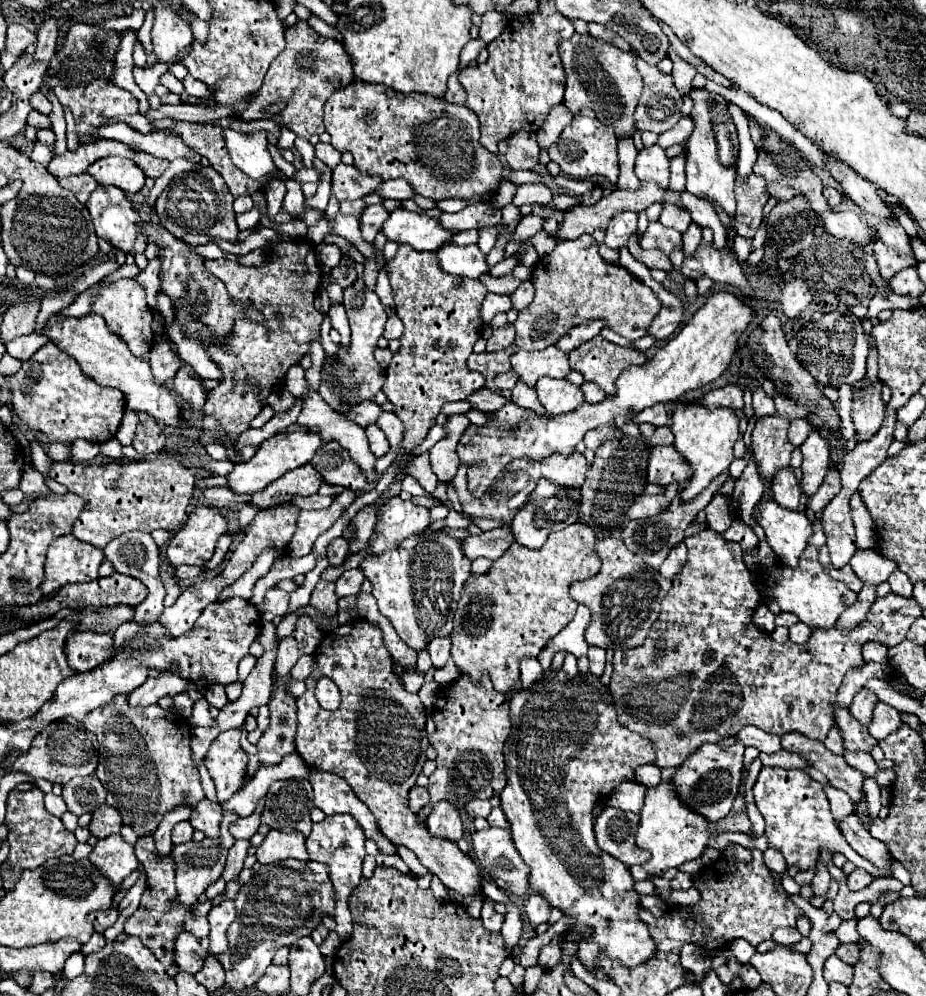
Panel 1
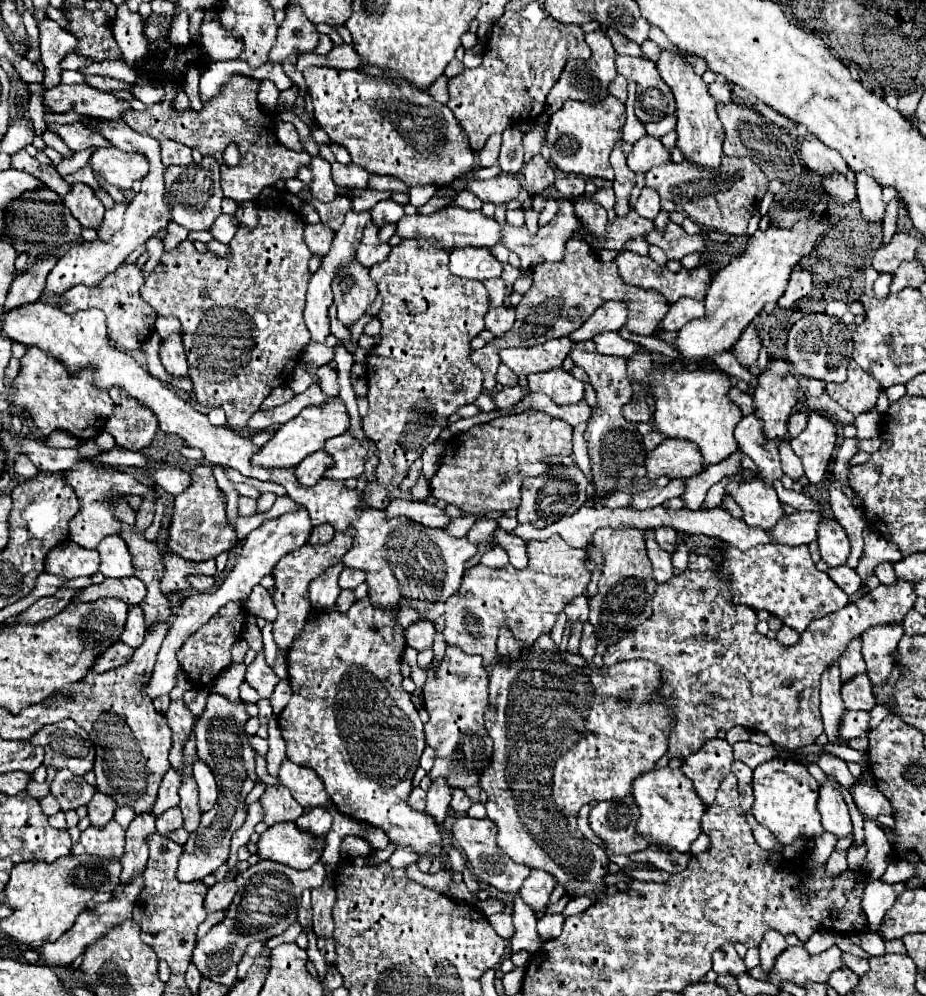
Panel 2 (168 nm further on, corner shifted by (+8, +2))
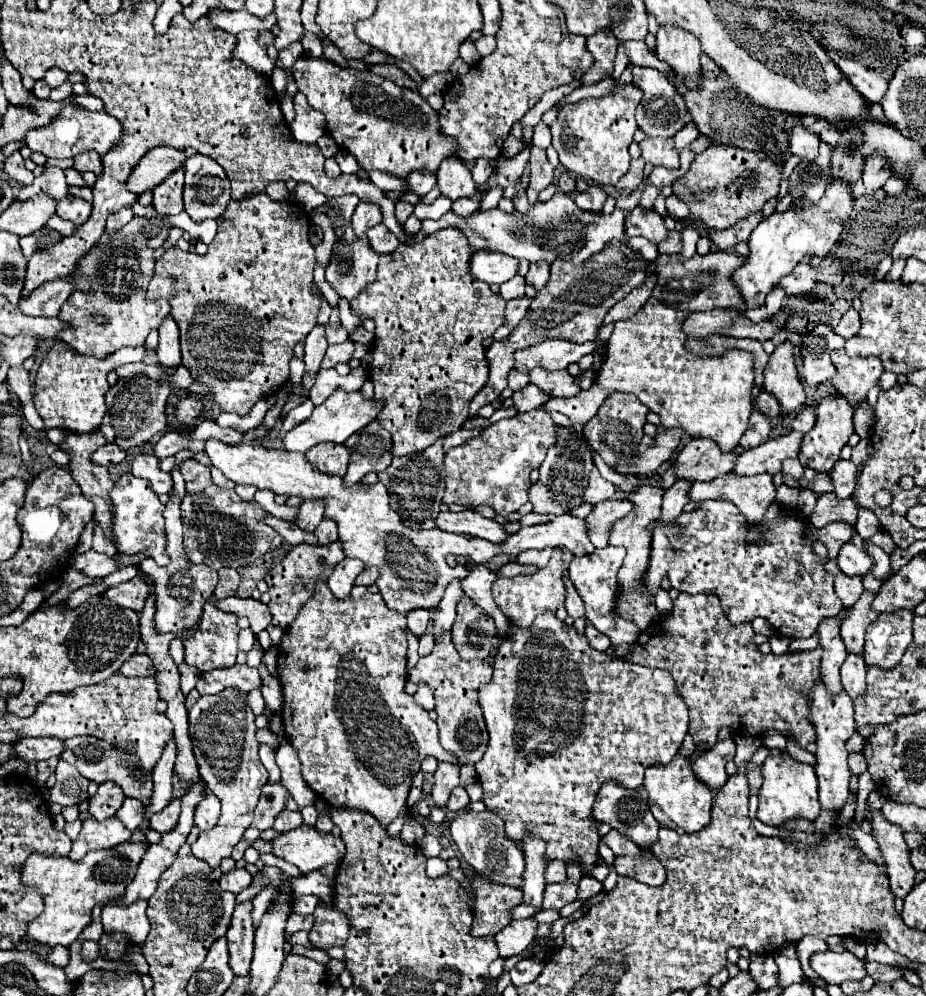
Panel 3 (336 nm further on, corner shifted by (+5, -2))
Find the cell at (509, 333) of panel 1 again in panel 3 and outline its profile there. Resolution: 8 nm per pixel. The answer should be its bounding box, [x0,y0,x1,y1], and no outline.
[504,296,530,328]

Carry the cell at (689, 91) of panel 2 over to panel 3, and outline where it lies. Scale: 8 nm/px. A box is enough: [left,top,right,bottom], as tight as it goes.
[656,26,702,90]

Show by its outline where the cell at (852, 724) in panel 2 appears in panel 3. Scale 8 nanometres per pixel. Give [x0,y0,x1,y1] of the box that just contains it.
[810,682,856,816]

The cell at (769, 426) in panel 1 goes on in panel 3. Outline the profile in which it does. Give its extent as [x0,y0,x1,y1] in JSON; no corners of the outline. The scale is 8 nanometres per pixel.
[764,340,804,418]

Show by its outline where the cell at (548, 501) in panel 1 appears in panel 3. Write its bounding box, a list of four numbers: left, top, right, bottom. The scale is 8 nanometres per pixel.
[528,426,592,520]

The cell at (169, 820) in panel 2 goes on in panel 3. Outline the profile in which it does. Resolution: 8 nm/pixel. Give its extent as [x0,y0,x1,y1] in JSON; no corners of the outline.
[150,798,180,834]

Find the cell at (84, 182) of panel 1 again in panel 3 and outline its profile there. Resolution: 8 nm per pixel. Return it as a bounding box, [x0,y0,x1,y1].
[4,150,34,184]

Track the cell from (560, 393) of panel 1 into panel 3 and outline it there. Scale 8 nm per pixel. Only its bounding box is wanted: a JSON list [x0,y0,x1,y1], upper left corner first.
[530,368,580,398]

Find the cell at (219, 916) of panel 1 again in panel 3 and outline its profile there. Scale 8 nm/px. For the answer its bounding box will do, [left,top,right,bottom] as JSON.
[218,868,252,894]

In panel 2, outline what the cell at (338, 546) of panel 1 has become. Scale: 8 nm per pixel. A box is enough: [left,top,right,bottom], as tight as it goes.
[309,524,335,546]

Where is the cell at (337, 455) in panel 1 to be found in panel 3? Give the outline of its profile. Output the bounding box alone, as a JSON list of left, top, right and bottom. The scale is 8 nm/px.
[344,422,392,486]

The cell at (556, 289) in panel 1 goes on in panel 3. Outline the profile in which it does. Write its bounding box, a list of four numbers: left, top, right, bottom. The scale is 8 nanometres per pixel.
[470,240,646,416]

